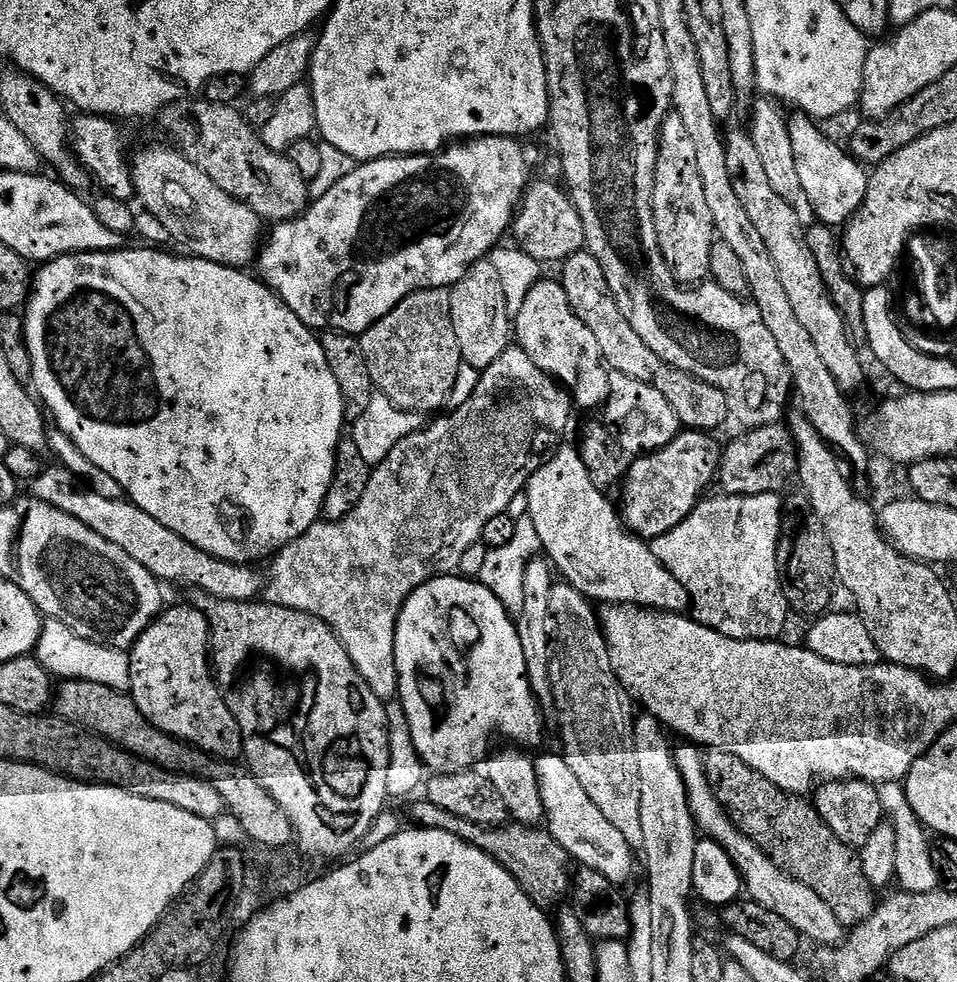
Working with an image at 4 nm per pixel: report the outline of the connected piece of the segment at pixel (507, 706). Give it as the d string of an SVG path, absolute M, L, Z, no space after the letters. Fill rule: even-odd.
M449 574L416 588L396 623L396 669L400 679L398 700L405 708L414 746L425 769L433 773L475 769L489 755L495 736L524 750L533 750L544 740L544 718L532 709L534 693L517 621L479 579L463 580L460 574Z

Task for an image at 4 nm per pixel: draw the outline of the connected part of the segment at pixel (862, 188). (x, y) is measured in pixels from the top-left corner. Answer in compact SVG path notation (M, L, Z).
M798 112L795 113L789 121L790 132L792 134L792 146L795 154L796 168L800 177L800 183L804 190L805 199L812 201L812 206L823 225L831 228L838 228L845 225L848 221L860 211L865 202L869 188L869 173L867 169L860 164L851 153L844 151L834 142L832 142L823 132L820 127L811 117Z

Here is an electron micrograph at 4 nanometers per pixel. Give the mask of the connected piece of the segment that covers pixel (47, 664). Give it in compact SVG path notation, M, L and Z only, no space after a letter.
M48 620L45 623L34 655L45 670L61 681L102 682L102 686L110 686L119 692L128 692L131 689L132 658L125 649L110 648L97 640L82 638L82 634L78 634L75 628L62 623L61 620Z

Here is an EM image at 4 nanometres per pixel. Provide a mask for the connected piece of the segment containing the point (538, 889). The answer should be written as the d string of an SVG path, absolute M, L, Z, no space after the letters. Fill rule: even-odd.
M427 802L414 805L412 816L417 825L446 830L446 834L454 834L467 844L473 844L478 850L490 854L507 872L514 874L516 881L539 908L555 909L563 905L573 891L574 861L567 850L552 837L552 833L543 827L515 822L509 822L503 827L484 827L464 817L456 817Z

